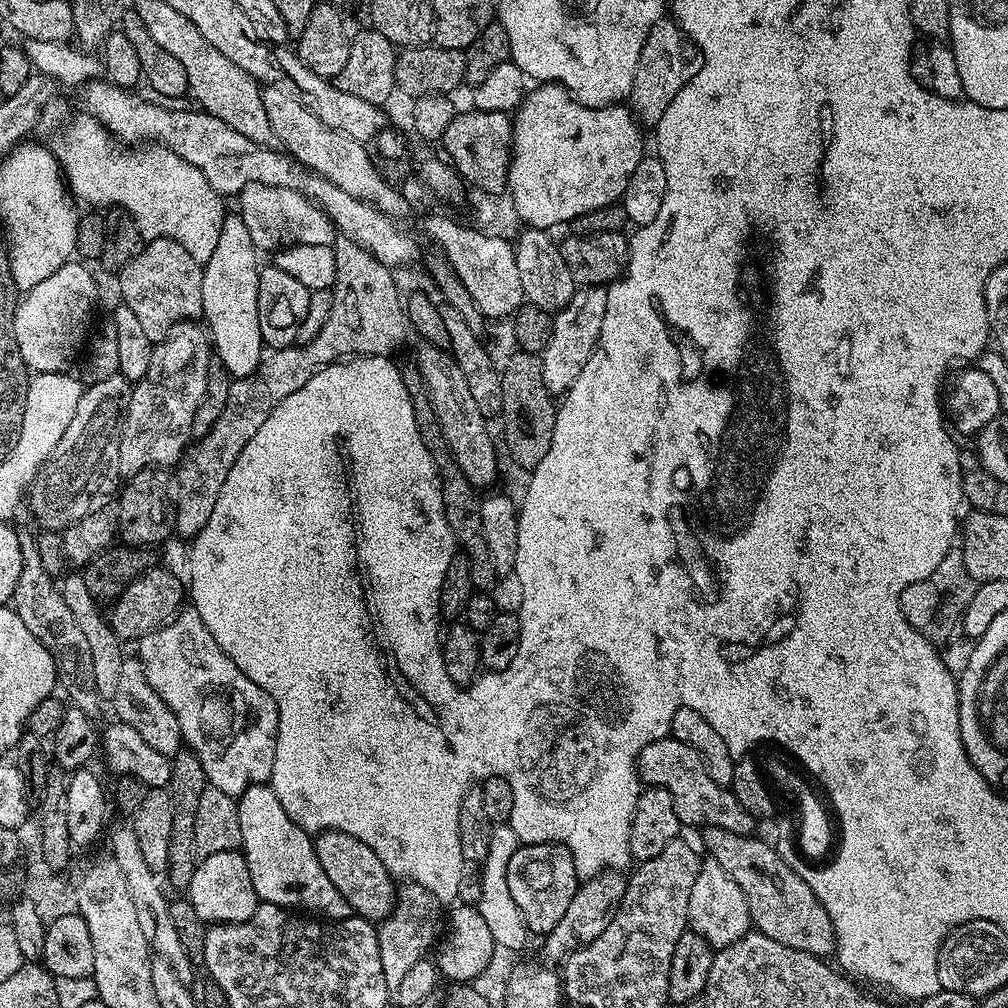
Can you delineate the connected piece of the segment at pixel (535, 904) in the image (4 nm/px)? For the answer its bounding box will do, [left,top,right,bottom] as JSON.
[506,844,578,938]

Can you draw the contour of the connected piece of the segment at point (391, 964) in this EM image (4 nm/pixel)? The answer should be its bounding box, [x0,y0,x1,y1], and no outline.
[378,882,442,990]

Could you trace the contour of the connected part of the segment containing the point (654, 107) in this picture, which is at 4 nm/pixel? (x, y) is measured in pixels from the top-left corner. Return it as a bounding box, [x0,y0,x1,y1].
[630,18,694,126]

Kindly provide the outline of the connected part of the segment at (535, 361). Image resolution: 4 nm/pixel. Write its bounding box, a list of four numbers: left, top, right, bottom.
[502,351,557,470]

